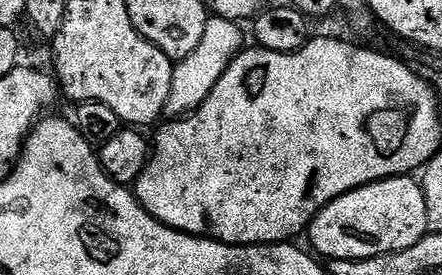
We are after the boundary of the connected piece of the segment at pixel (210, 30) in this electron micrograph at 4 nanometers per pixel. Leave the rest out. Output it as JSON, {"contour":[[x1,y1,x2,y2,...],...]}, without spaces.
{"contour":[[207,18,204,25,204,37,200,37,200,45,188,53,188,57,177,60,172,73,172,89,168,93,168,101,164,112,167,120,183,118,198,110,198,106,216,89,216,81,224,77,228,65,244,50,242,31,232,19]]}

